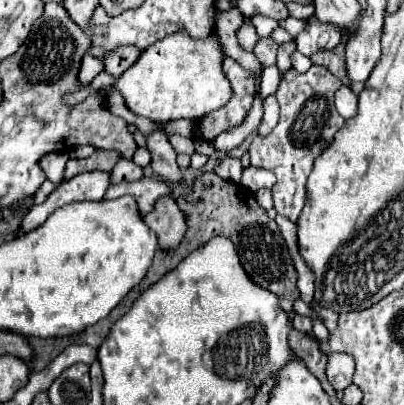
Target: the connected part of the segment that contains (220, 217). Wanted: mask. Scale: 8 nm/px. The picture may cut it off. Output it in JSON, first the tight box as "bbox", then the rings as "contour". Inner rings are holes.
{"bbox":[30,173,300,371],"contour":[[[204,173],[200,175],[196,181],[194,181],[194,189],[192,193],[186,193],[182,197],[176,199],[180,211],[186,215],[186,235],[182,239],[182,243],[174,249],[174,251],[162,251],[158,249],[156,251],[156,257],[154,257],[154,263],[150,267],[150,277],[146,275],[142,279],[142,283],[138,287],[134,287],[128,297],[106,317],[102,319],[100,323],[96,323],[94,327],[88,327],[86,331],[74,335],[74,337],[64,337],[64,339],[38,339],[38,337],[30,337],[30,345],[34,349],[34,359],[32,359],[32,369],[34,371],[40,371],[44,369],[54,357],[58,357],[62,353],[62,349],[70,343],[84,343],[84,345],[92,345],[92,347],[100,347],[102,339],[110,333],[110,327],[132,307],[132,303],[138,299],[138,295],[142,291],[146,291],[148,287],[152,287],[160,277],[164,277],[168,271],[172,271],[186,255],[190,255],[194,249],[202,247],[208,243],[208,239],[216,237],[216,235],[222,235],[222,237],[228,237],[232,239],[238,255],[240,255],[240,263],[246,271],[246,275],[250,275],[250,279],[254,279],[254,283],[258,283],[260,287],[266,287],[268,291],[272,291],[274,295],[278,295],[278,301],[280,301],[280,307],[292,315],[292,303],[300,297],[298,293],[298,287],[296,287],[296,269],[292,265],[292,259],[290,259],[290,253],[288,253],[288,247],[286,247],[286,241],[276,225],[274,219],[270,219],[266,215],[266,211],[254,201],[252,193],[244,193],[240,191],[240,185],[238,183],[230,183],[214,173]]]}

